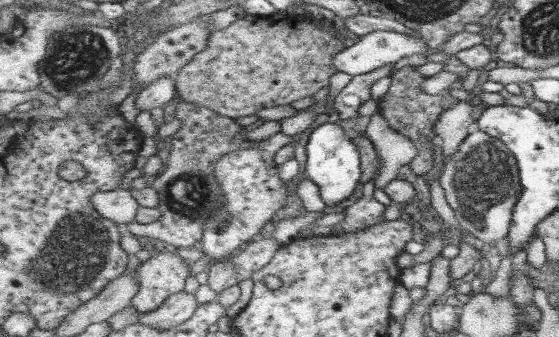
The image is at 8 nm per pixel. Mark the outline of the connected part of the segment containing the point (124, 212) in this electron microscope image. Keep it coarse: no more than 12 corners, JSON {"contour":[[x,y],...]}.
{"contour":[[130,189],[97,192],[96,210],[116,224],[134,222],[141,207]]}

